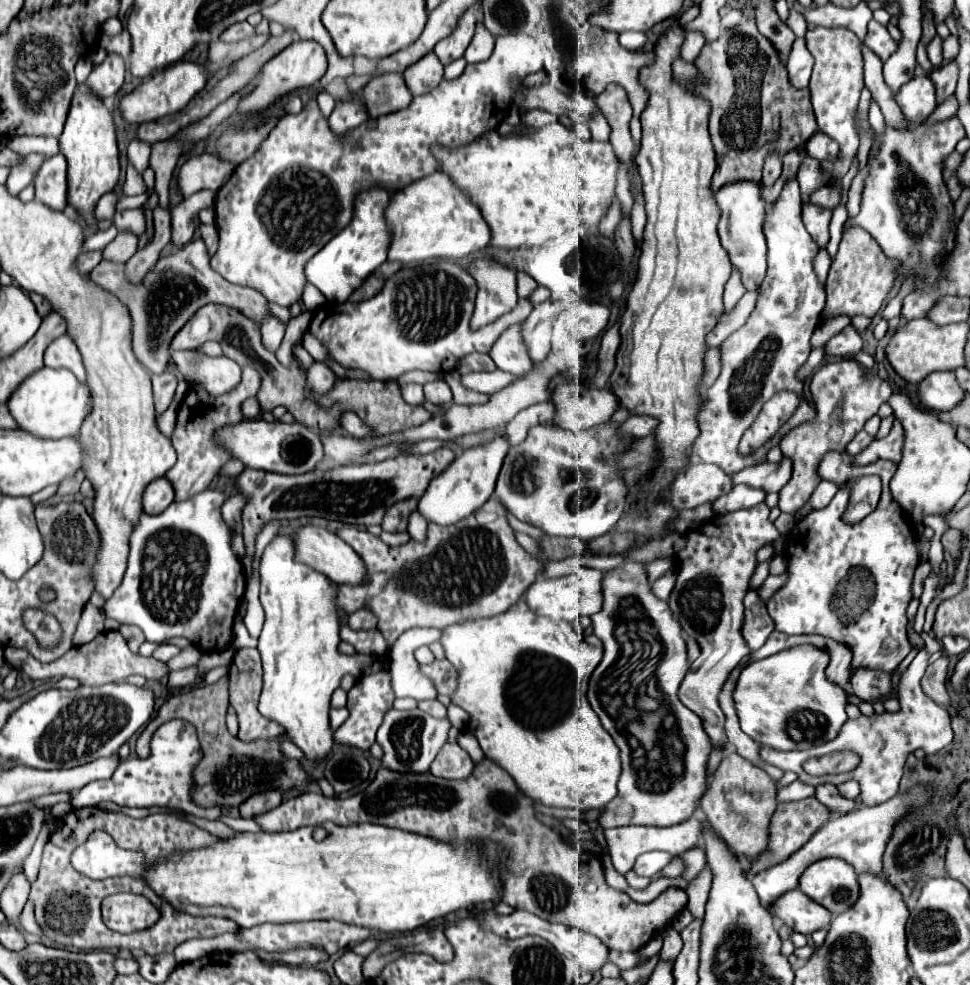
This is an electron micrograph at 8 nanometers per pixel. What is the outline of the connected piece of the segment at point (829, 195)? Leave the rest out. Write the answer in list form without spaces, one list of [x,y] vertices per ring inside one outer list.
[[[829,186],[822,187],[822,190],[816,190],[812,194],[814,202],[810,202],[821,206],[823,208],[833,209],[839,205],[841,200],[841,188],[834,188]]]

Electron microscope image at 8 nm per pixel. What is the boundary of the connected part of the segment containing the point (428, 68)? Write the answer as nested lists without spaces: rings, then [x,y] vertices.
[[[430,52],[422,60],[418,60],[418,64],[412,64],[410,68],[406,68],[404,82],[414,96],[420,96],[434,90],[442,82],[442,72],[444,72],[444,66]]]

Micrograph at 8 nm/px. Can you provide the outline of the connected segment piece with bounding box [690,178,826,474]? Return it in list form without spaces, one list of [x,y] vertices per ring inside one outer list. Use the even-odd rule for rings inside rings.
[[[788,178],[780,198],[768,206],[764,236],[768,242],[768,272],[760,284],[756,308],[750,314],[748,322],[720,344],[720,376],[704,394],[704,404],[700,404],[700,410],[696,414],[700,434],[692,444],[690,464],[718,464],[726,474],[734,474],[746,466],[766,462],[766,444],[756,448],[752,454],[742,456],[738,452],[738,442],[756,420],[762,404],[776,392],[796,392],[800,396],[800,406],[776,432],[774,444],[780,442],[780,436],[786,434],[786,430],[814,418],[814,408],[806,402],[802,394],[804,384],[796,378],[796,372],[808,360],[810,336],[816,324],[822,320],[826,296],[812,270],[812,260],[820,248],[802,224],[800,186],[796,178]]]

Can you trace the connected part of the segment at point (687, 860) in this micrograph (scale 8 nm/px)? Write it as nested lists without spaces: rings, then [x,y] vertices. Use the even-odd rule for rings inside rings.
[[[702,846],[690,848],[688,852],[680,854],[680,858],[684,860],[682,878],[684,878],[686,882],[692,882],[692,880],[706,868],[706,854],[704,854],[704,848],[702,848]]]

